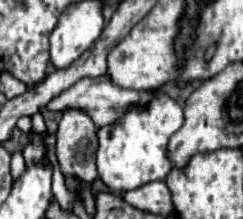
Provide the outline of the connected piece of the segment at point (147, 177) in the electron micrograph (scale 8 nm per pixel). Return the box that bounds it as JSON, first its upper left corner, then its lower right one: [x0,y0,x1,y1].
[96,92,184,194]

